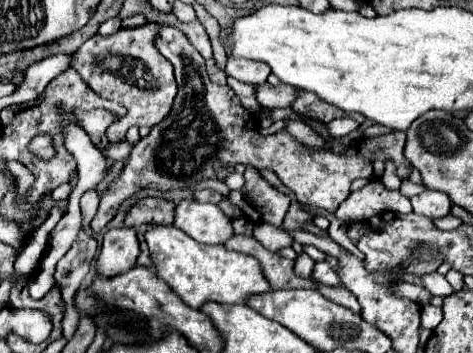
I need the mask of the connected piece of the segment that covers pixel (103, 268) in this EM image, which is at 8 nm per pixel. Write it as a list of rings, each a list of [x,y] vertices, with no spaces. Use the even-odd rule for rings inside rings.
[[[111,228],[103,234],[101,252],[97,256],[97,272],[101,276],[115,276],[135,266],[139,256],[139,242],[133,228]]]

